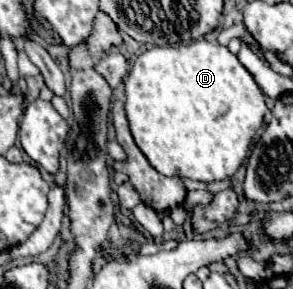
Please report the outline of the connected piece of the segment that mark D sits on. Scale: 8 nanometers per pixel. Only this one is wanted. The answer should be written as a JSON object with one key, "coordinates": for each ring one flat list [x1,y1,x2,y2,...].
{"coordinates":[[197,40,143,52,125,78,125,112,135,144,157,172,213,182,237,172,267,106,255,78,229,48]]}

